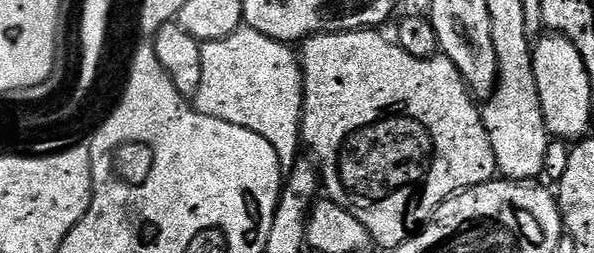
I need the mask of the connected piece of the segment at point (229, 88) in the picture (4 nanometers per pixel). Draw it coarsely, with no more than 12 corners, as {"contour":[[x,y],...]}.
{"contour":[[240,27],[201,51],[199,112],[301,157],[303,71]]}

